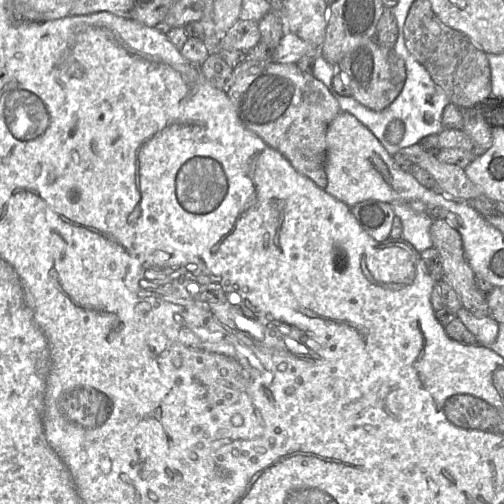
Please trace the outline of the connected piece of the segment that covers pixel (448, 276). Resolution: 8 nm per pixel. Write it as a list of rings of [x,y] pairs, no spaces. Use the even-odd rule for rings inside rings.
[[[437,218],[430,227],[433,246],[439,253],[445,279],[457,293],[462,307],[477,317],[489,316],[487,296],[476,285],[476,276],[469,266],[461,235],[444,219]]]

